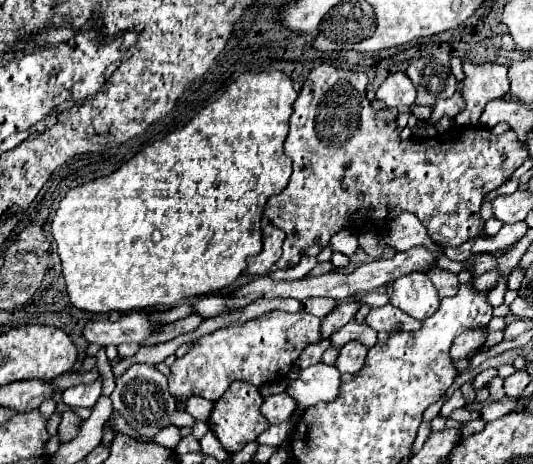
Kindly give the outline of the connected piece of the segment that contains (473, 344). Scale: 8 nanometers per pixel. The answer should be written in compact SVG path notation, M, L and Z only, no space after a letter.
M486 328L468 330L468 334L460 334L460 338L456 338L456 342L450 348L452 358L466 358L472 350L482 348L484 342L486 342L486 338L482 338L484 332L486 332Z

